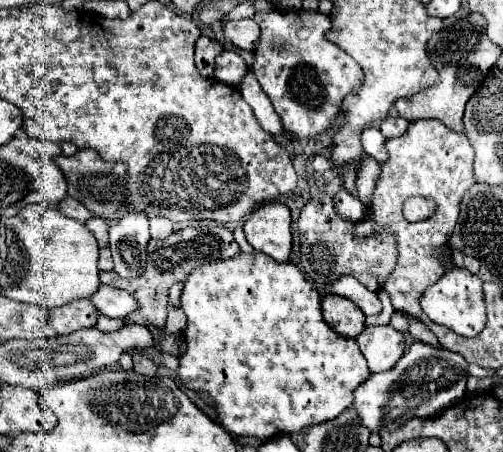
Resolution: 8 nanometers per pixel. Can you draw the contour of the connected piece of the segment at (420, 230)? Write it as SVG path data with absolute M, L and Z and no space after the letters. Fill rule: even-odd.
M439 119L411 121L409 129L401 137L389 139L385 147L389 151L389 159L381 165L381 175L369 207L369 219L363 223L359 221L355 231L359 235L375 235L377 229L391 229L397 241L397 265L383 289L391 295L391 303L397 313L417 317L425 323L427 317L423 317L419 297L427 287L435 285L435 281L439 281L443 271L449 267L439 263L433 253L437 249L445 249L447 237L459 217L461 197L475 183L473 149L465 133L447 129ZM415 195L435 201L437 209L429 219L411 223L403 217L403 203Z

